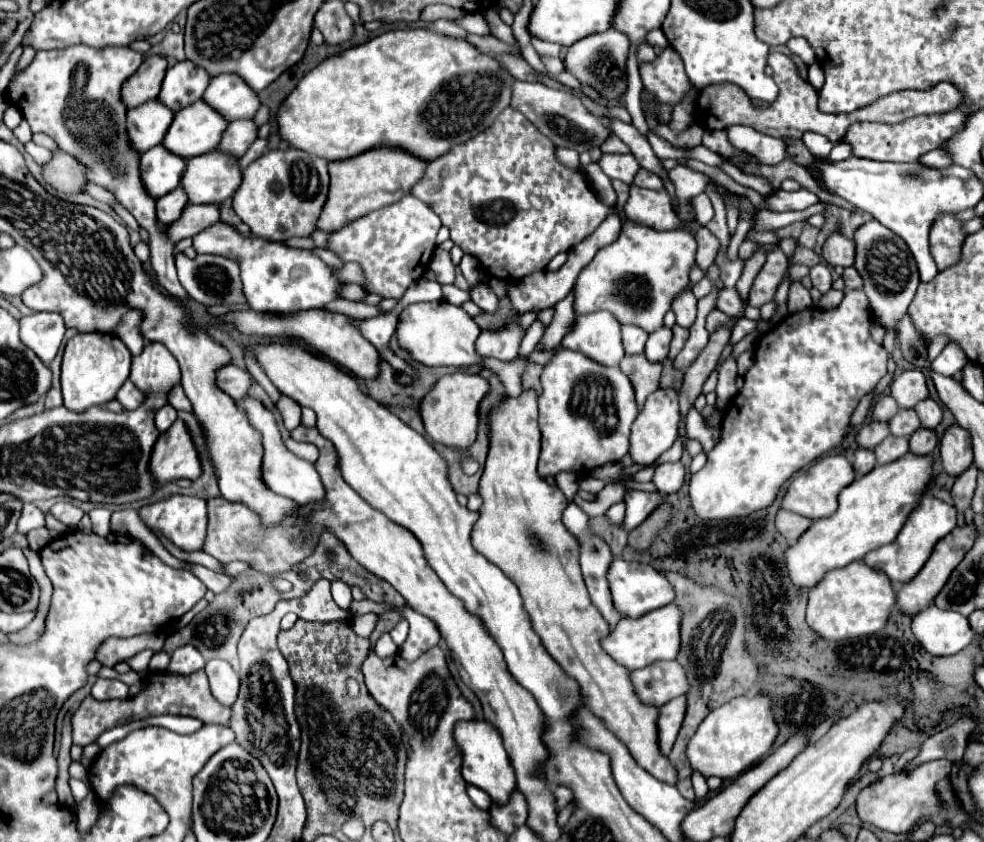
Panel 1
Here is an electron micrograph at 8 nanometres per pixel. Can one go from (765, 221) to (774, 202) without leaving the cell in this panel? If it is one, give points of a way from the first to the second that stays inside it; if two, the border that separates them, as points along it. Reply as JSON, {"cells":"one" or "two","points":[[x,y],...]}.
{"cells":"two","points":[[766,209],[770,212],[777,213],[785,211],[800,211],[812,207],[814,204],[819,203]]}

